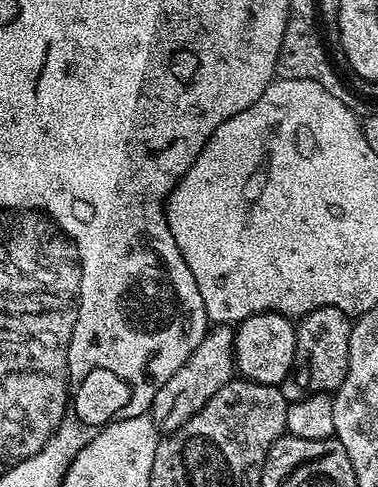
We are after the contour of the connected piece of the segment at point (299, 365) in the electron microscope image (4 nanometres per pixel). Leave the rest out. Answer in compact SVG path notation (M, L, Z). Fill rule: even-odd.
M334 306L315 308L301 315L296 323L295 360L291 377L280 383L288 402L298 402L308 394L332 395L343 384L347 376L349 349L351 348L351 328L353 322L350 315L344 314Z

